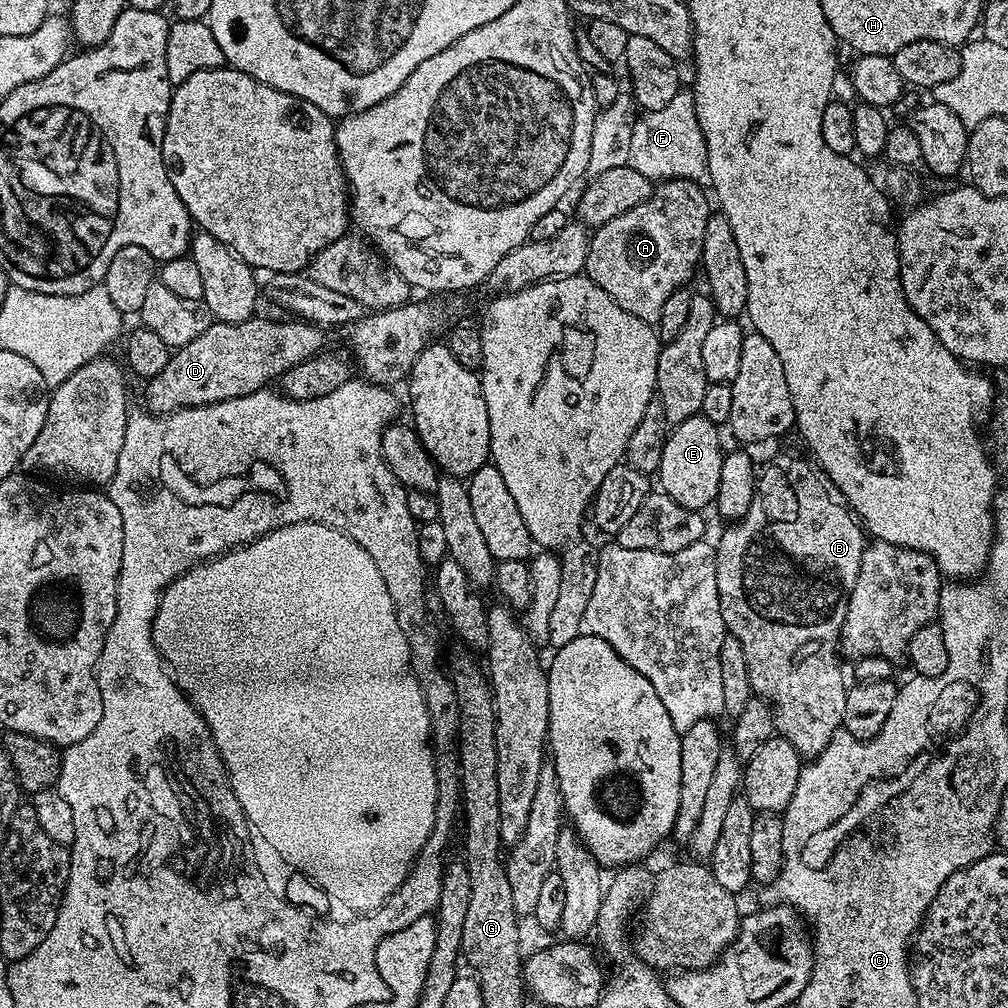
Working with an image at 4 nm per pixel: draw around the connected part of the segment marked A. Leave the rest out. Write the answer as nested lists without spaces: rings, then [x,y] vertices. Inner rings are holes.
[[[665,180],[657,183],[653,187],[652,197],[646,202],[642,202],[622,214],[618,214],[618,218],[610,218],[610,222],[606,222],[601,228],[595,229],[591,233],[586,262],[584,263],[584,272],[595,284],[602,286],[602,290],[606,290],[606,294],[610,294],[610,298],[614,298],[614,302],[618,302],[618,306],[622,306],[622,310],[630,310],[630,314],[634,314],[634,318],[642,318],[653,326],[659,325],[660,315],[662,314],[662,302],[666,302],[666,298],[670,298],[670,294],[674,294],[674,290],[685,287],[689,283],[687,280],[695,272],[697,275],[698,269],[700,268],[700,255],[702,254],[702,238],[706,234],[706,222],[710,215],[708,200],[704,197],[704,191],[705,189],[701,185],[690,182],[689,180]]]

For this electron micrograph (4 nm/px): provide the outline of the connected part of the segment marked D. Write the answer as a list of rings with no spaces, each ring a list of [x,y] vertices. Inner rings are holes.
[[[253,318],[237,324],[213,322],[194,342],[175,349],[166,370],[147,381],[148,400],[156,410],[197,408],[203,404],[242,398],[267,389],[281,374],[325,351],[325,329],[307,322],[260,320]]]

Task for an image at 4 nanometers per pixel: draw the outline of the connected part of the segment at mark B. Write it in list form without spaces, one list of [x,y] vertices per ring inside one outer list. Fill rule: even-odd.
[[[776,456],[765,468],[763,465],[759,469],[756,493],[754,502],[750,502],[750,510],[746,510],[741,520],[729,523],[725,528],[728,529],[721,534],[720,541],[715,541],[714,547],[718,574],[718,602],[727,635],[738,638],[742,654],[746,654],[746,666],[750,670],[750,686],[759,699],[768,701],[768,706],[772,709],[773,729],[782,738],[789,740],[802,758],[815,758],[818,754],[822,754],[822,750],[826,750],[826,746],[830,746],[830,738],[834,738],[834,734],[841,731],[846,714],[849,685],[844,684],[844,672],[840,669],[840,660],[842,661],[840,631],[846,618],[848,599],[856,585],[856,575],[862,566],[862,554],[866,547],[865,529],[846,502],[840,487],[825,472],[820,471],[815,463],[807,464],[796,456]]]

